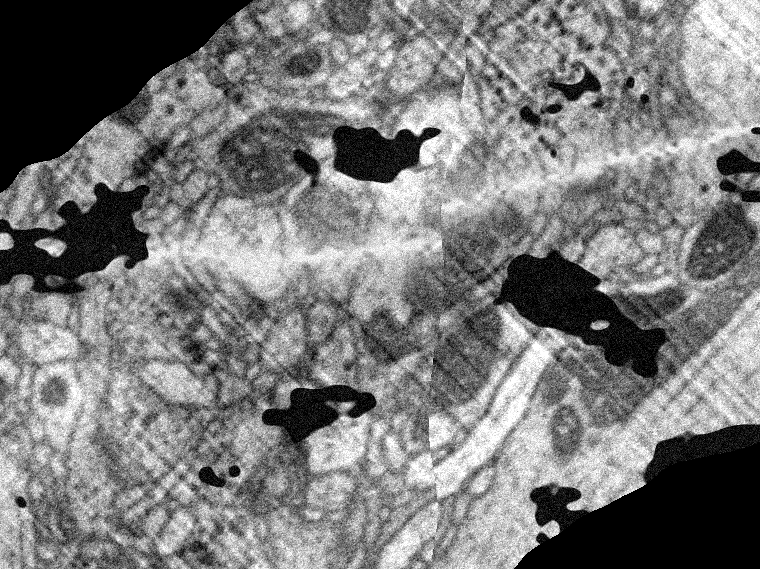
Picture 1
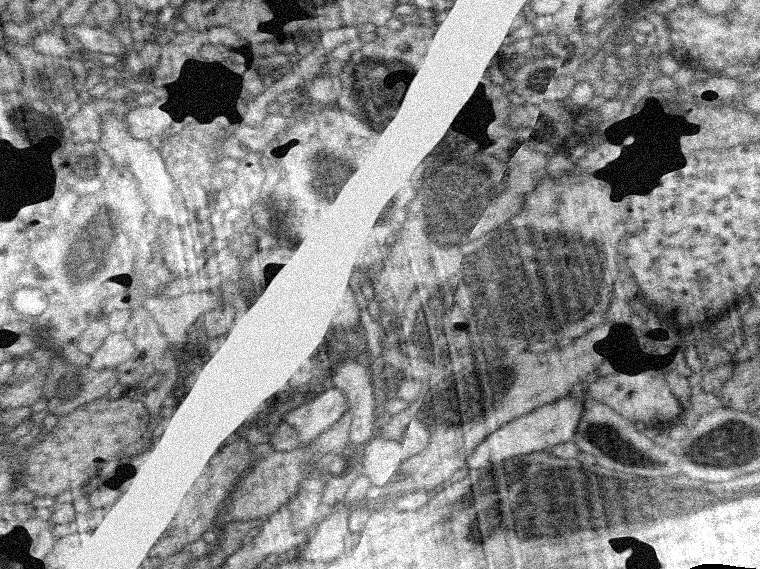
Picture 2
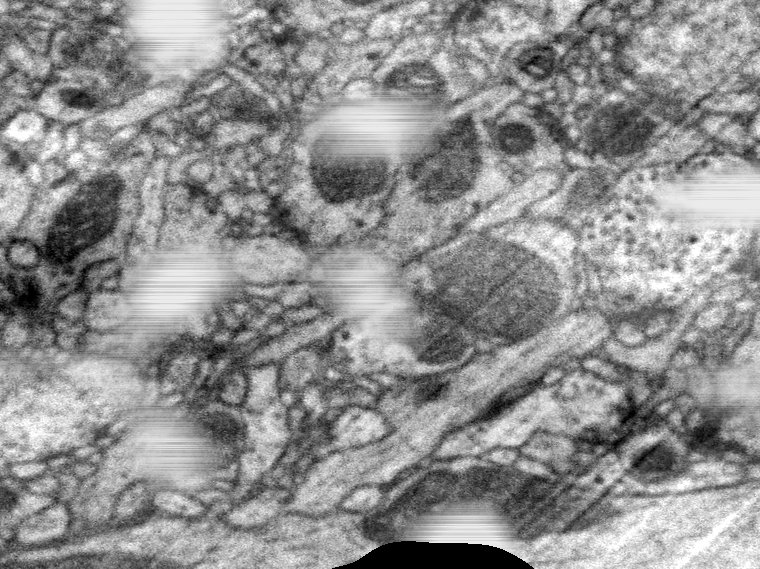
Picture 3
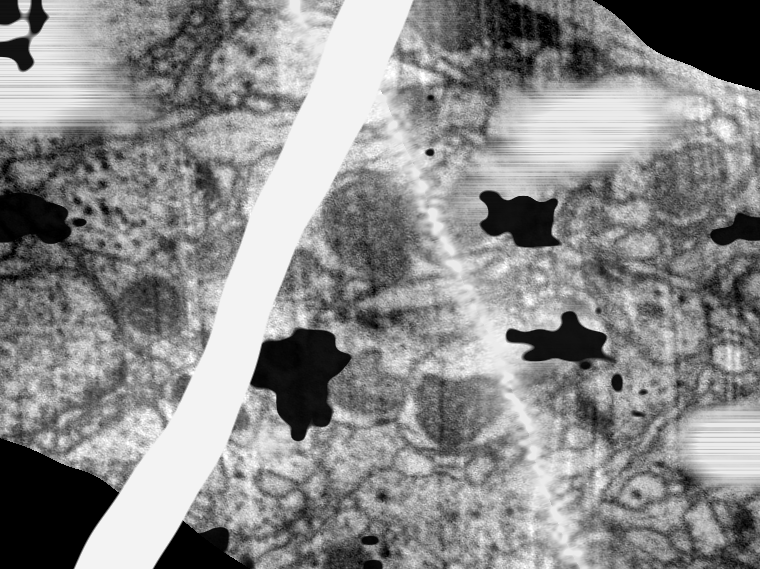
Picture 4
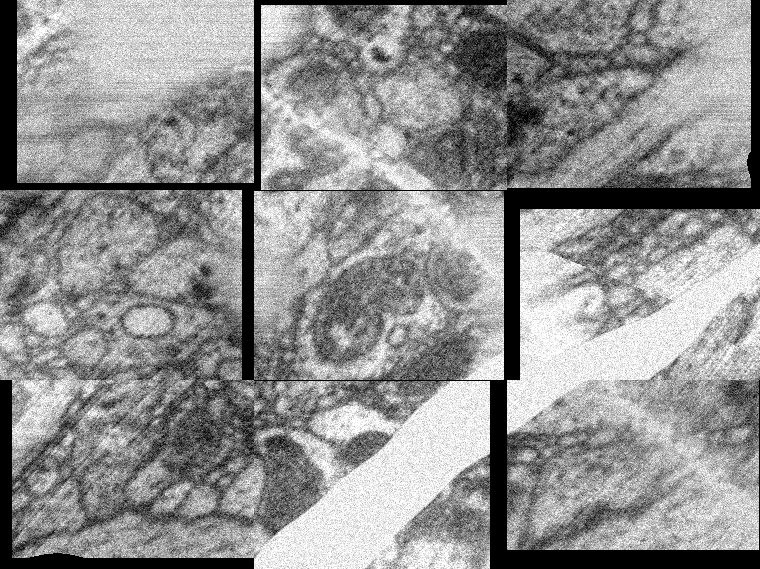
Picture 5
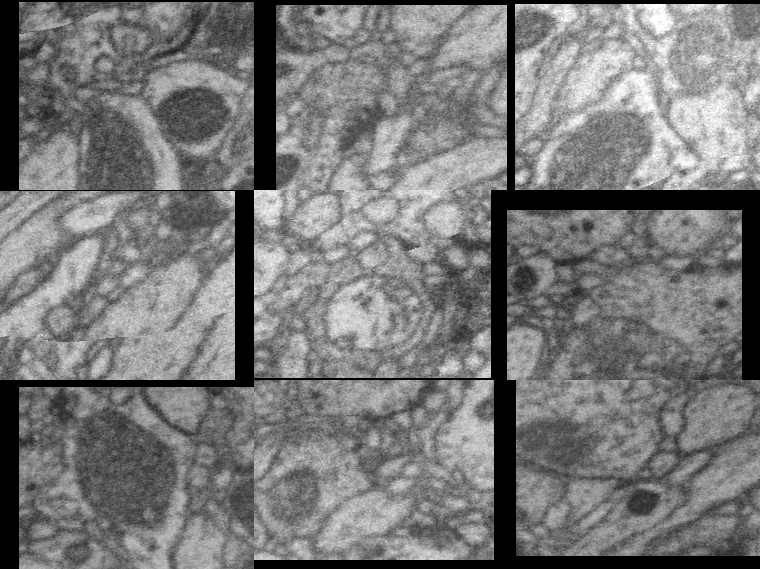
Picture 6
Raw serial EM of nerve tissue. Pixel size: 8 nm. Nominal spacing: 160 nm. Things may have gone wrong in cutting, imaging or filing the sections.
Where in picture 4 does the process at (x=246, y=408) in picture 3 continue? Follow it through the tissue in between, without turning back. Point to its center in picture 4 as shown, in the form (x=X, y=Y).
(x=630, y=175)

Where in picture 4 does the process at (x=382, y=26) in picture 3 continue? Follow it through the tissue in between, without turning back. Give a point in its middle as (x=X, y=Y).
(x=350, y=523)

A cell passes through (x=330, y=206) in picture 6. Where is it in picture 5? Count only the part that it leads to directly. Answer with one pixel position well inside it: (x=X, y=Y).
(x=86, y=348)

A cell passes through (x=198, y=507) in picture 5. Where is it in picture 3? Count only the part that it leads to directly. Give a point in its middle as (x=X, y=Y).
(x=269, y=503)

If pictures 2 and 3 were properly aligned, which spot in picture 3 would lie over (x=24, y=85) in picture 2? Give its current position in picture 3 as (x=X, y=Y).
(x=50, y=49)

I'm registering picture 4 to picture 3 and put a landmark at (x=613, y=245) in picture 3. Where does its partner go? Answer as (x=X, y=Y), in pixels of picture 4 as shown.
(x=194, y=198)

